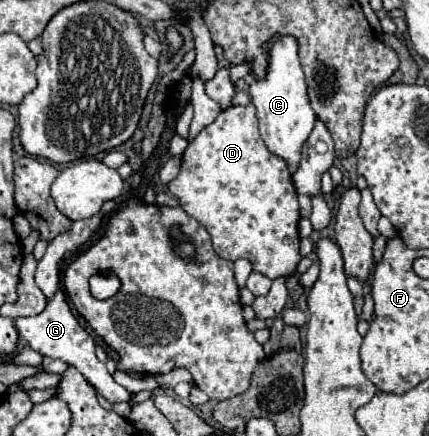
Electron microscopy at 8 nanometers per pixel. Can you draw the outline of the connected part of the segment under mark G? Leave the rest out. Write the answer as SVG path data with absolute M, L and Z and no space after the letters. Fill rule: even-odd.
M62 289L56 291L56 295L52 299L46 301L46 307L42 313L38 315L32 315L32 317L20 317L16 319L16 329L20 333L22 339L26 339L26 343L38 351L40 355L46 355L46 357L54 357L54 359L62 359L70 365L74 365L86 379L92 387L96 387L96 391L110 403L120 403L120 401L128 401L130 399L130 393L118 385L112 375L108 373L106 365L102 361L98 361L96 357L96 341L92 339L92 335L78 323L78 319L74 317L68 301L66 301L66 295Z

